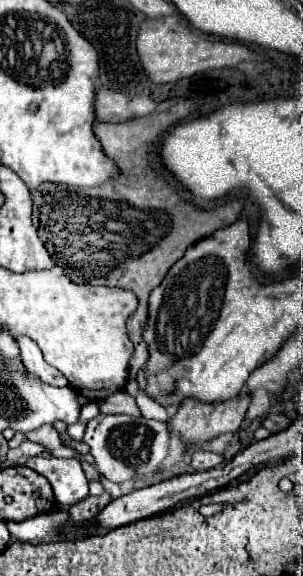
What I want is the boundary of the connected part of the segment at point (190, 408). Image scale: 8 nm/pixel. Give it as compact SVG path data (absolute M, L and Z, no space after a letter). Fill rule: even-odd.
M241 392L235 398L223 400L223 402L213 402L213 404L207 404L207 402L195 400L195 398L185 398L183 404L177 408L177 412L171 416L169 424L173 430L177 430L181 434L185 446L195 446L195 444L201 444L215 436L235 432L241 426L241 420L247 412L249 402L251 402L251 394L247 394L247 392Z

